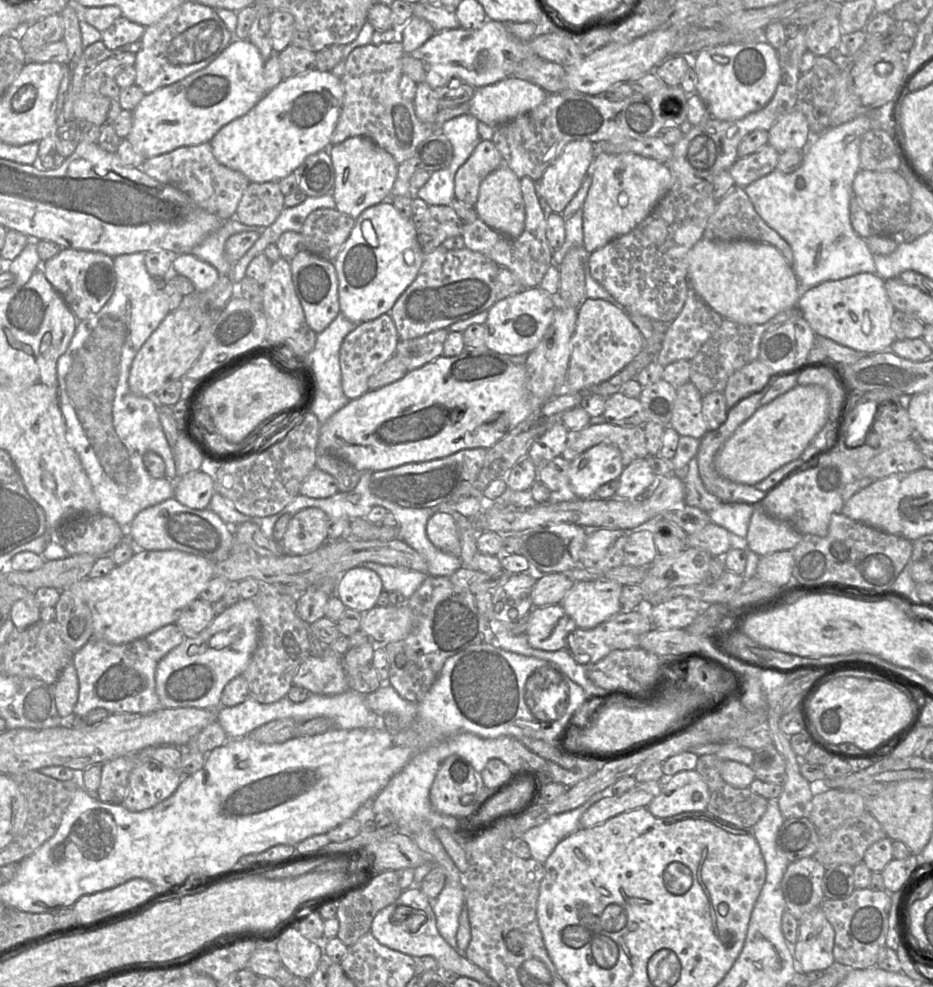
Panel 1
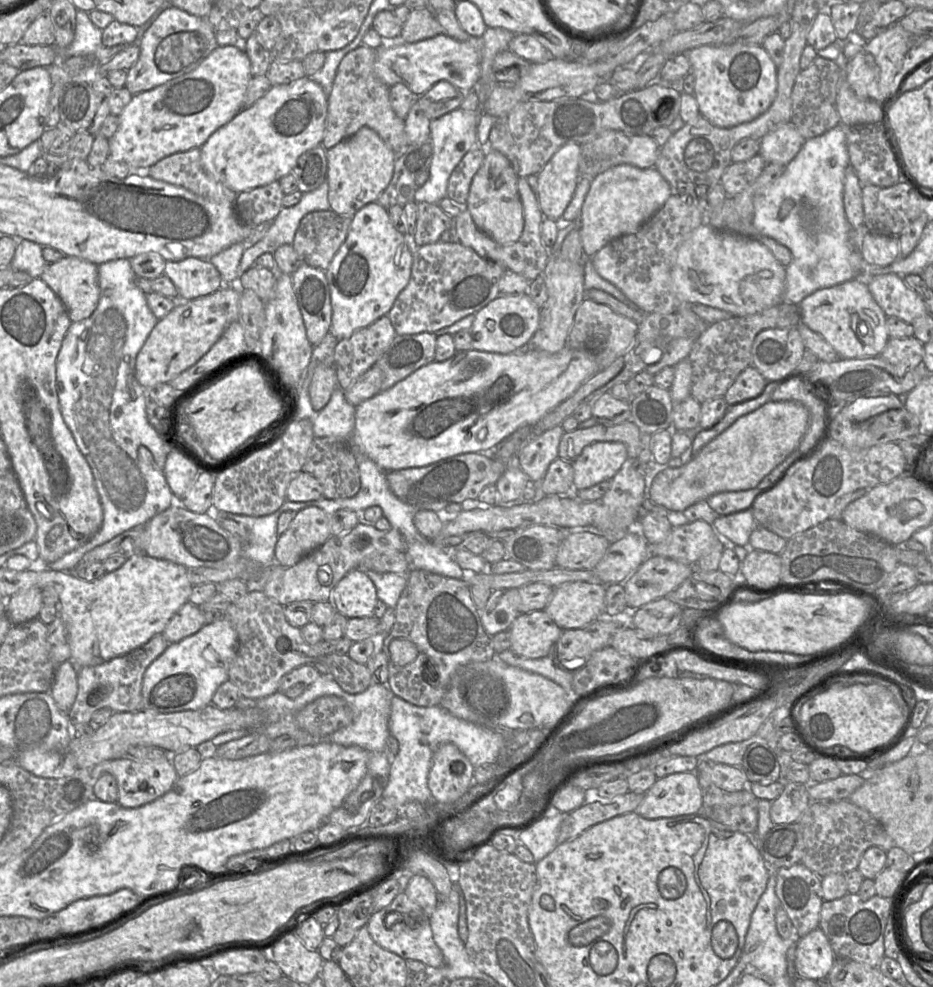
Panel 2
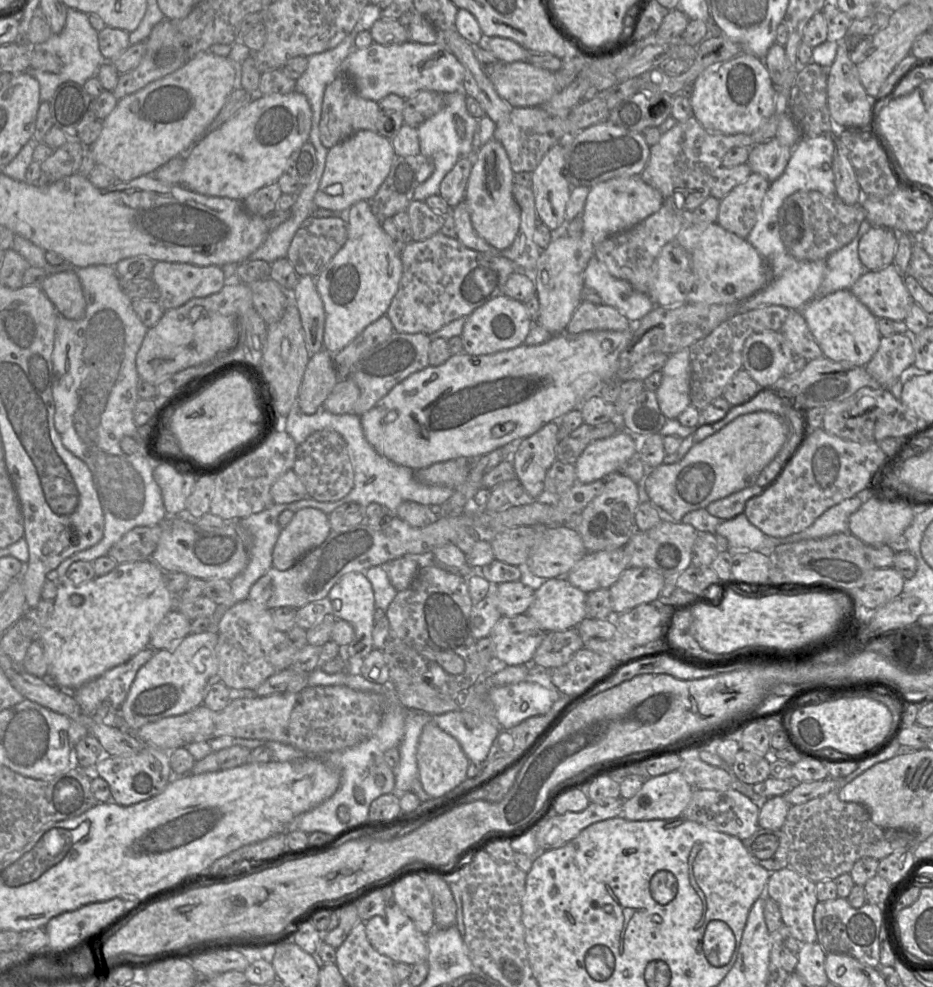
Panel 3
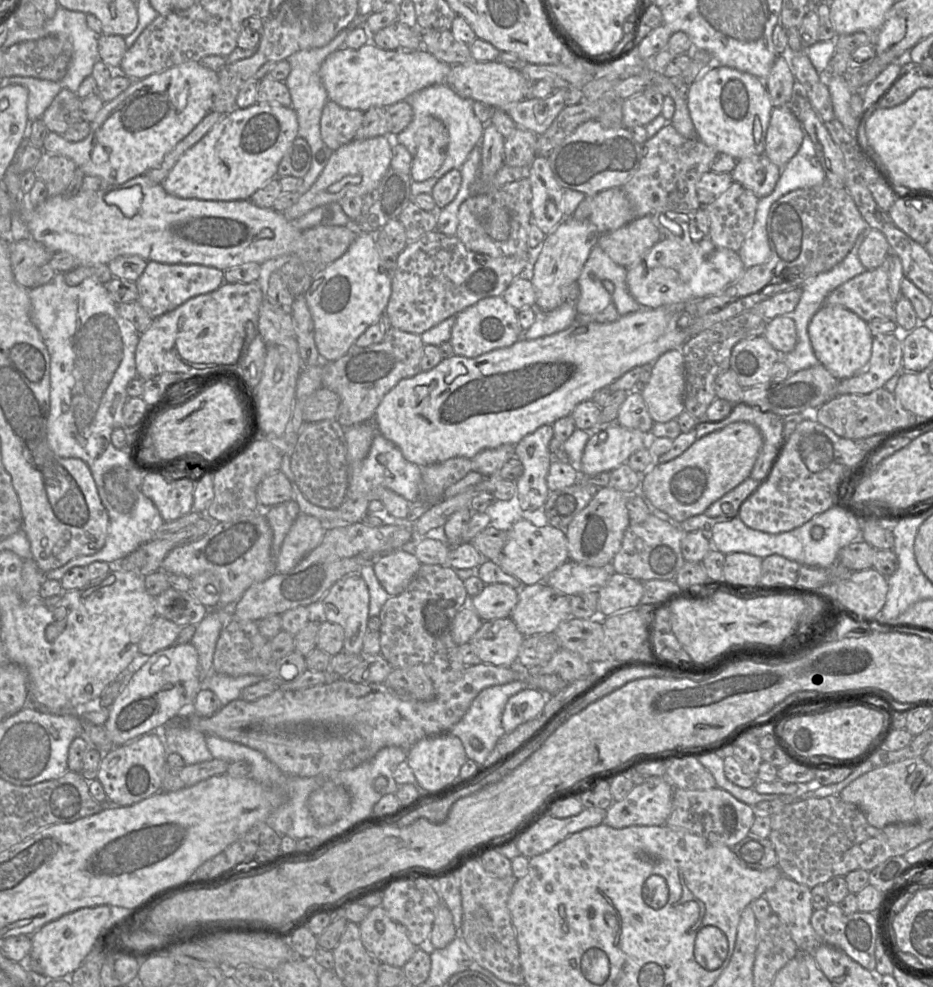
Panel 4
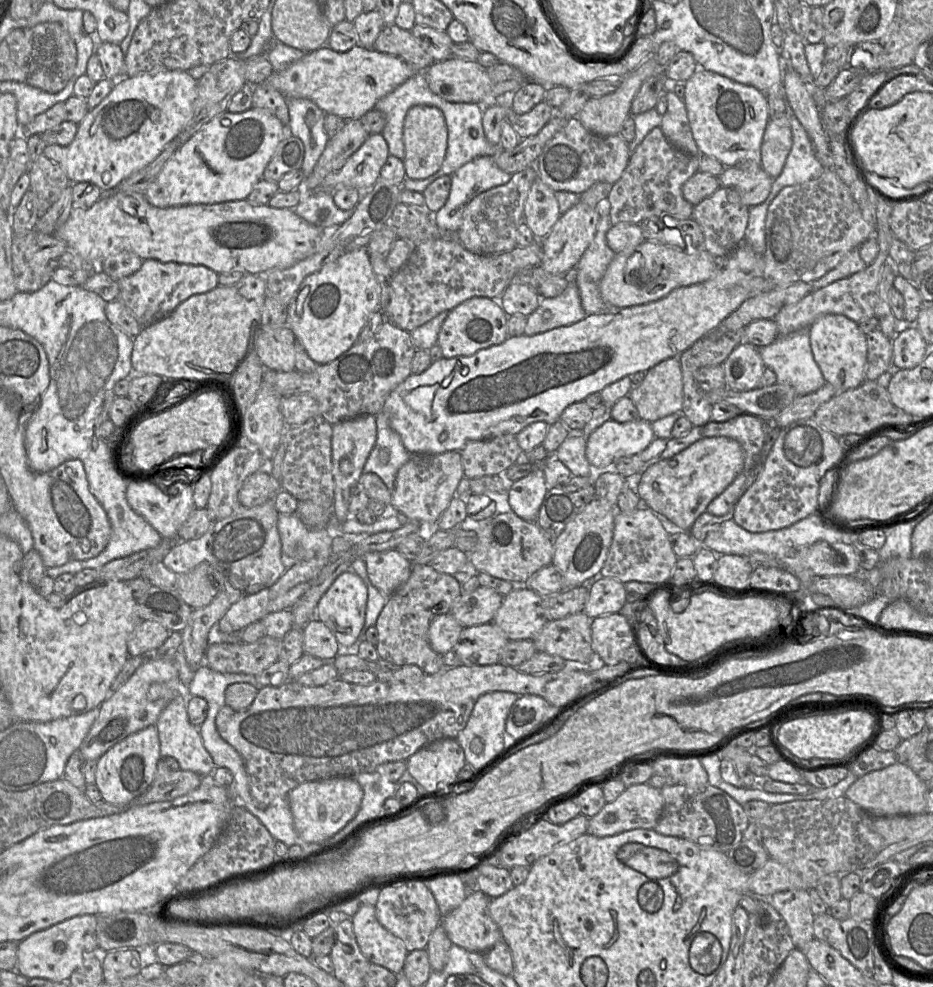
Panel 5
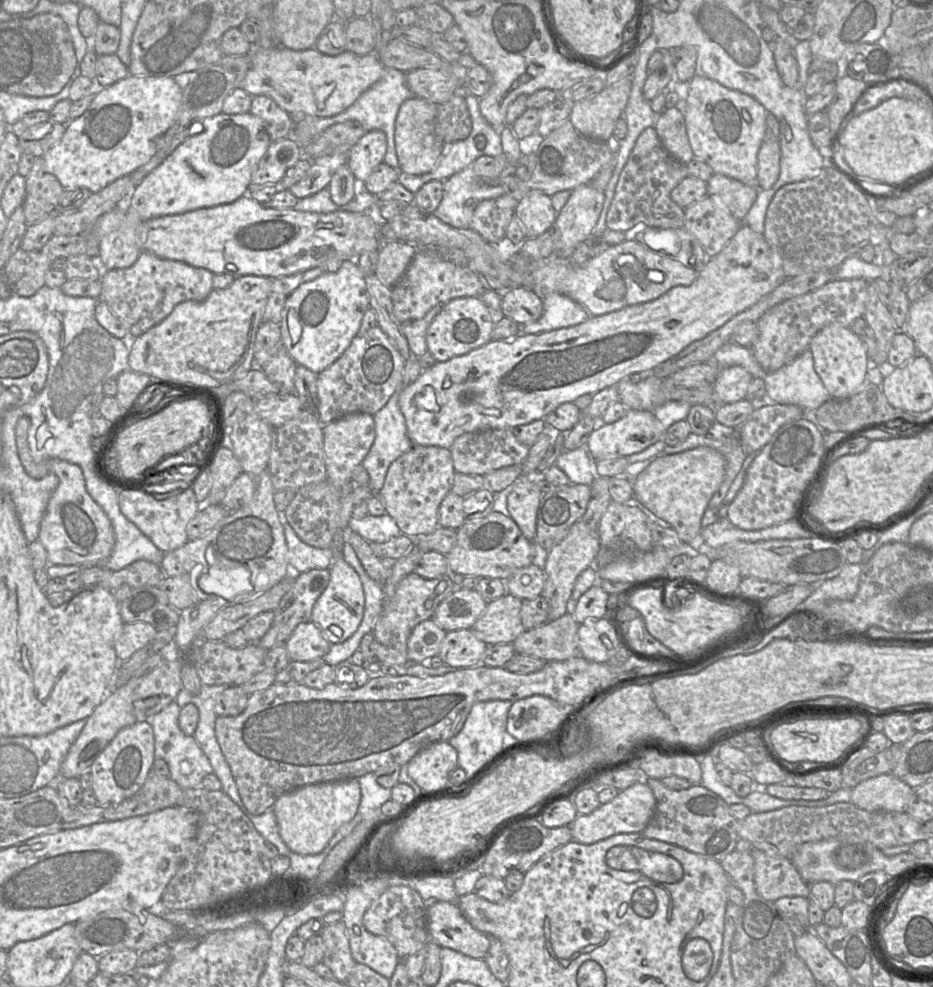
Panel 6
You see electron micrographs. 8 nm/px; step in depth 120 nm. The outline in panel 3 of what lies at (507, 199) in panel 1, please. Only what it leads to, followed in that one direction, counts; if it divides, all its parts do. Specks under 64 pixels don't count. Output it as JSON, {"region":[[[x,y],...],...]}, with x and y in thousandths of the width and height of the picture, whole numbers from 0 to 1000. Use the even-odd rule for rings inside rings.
{"region":[[[529,140],[510,154],[497,204],[503,211],[508,233],[534,253],[543,252],[550,247],[557,230],[557,210],[549,196],[550,178],[551,174],[540,149]]]}

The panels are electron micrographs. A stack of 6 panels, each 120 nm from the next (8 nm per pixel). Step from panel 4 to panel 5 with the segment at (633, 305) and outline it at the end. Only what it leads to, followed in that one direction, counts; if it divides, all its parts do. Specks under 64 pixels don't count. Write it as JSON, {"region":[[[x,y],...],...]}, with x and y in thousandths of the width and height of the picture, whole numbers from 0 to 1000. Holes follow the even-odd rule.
{"region":[[[653,219],[643,220],[638,239],[616,271],[617,289],[629,319],[646,317],[653,313],[644,301],[642,286],[660,258],[650,244],[655,229]]]}

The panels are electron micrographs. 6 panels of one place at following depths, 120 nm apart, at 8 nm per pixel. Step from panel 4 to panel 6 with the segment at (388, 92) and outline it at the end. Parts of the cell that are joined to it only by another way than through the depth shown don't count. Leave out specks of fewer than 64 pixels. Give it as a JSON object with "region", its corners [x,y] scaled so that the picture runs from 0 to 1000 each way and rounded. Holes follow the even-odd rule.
{"region":[[[304,47],[271,48],[268,60],[268,69],[254,88],[260,89],[269,97],[289,98],[313,119],[356,119],[367,114],[408,79],[413,69],[402,54],[385,56],[369,52],[363,56],[354,57],[342,53],[337,48],[325,52],[316,52]]]}

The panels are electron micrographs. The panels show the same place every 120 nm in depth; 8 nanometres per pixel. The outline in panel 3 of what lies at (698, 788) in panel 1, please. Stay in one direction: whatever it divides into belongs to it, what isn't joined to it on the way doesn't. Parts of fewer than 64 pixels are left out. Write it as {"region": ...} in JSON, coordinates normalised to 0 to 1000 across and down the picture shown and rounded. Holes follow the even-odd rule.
{"region":[[[727,780],[697,787],[677,809],[669,811],[663,828],[675,832],[728,829],[738,815],[743,800]]]}

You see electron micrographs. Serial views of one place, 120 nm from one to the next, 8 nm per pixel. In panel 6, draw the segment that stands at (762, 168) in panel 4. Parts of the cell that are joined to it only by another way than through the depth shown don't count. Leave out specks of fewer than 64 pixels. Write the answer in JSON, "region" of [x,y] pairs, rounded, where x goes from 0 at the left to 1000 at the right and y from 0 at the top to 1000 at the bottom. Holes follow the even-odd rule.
{"region":[[[764,176],[758,184],[758,195],[780,212],[786,220],[796,224],[806,210],[814,191],[801,188],[773,176]]]}

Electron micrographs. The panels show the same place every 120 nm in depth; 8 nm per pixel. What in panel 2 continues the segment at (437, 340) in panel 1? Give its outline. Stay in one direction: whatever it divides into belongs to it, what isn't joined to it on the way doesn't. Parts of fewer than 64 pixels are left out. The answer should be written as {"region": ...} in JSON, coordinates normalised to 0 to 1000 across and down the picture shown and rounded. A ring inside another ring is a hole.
{"region":[[[465,336],[424,338],[414,356],[400,370],[411,377],[407,395],[419,393],[450,372],[466,366],[468,341]]]}

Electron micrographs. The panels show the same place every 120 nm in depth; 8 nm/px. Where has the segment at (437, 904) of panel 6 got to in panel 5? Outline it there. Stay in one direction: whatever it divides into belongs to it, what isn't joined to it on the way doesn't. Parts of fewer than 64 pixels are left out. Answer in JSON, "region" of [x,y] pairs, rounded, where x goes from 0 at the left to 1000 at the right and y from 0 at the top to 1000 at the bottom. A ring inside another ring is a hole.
{"region":[[[514,902],[505,904],[489,921],[474,929],[473,937],[484,956],[513,966],[532,956],[537,944],[525,928],[525,913]]]}

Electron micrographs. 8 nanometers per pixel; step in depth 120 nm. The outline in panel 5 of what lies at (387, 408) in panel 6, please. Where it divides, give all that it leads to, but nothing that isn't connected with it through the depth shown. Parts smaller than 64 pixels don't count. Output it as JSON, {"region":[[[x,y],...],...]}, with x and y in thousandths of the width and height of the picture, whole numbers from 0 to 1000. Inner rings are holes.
{"region":[[[414,418],[403,421],[404,445],[398,456],[389,479],[402,479],[420,497],[427,476],[441,464],[428,440],[420,435]]]}

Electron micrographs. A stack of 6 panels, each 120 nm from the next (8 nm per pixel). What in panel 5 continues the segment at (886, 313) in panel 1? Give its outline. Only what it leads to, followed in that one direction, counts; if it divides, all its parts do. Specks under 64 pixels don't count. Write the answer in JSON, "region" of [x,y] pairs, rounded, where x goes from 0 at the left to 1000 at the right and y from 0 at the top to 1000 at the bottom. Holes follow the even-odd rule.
{"region":[[[883,318],[868,329],[867,341],[872,364],[886,388],[907,396],[928,385],[929,343],[919,326],[901,318]]]}

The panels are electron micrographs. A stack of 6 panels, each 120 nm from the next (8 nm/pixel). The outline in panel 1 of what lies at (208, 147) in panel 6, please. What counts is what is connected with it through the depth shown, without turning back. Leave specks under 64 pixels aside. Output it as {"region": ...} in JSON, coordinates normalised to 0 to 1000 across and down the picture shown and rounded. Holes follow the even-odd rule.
{"region":[[[338,69],[323,76],[304,80],[263,117],[238,129],[225,146],[232,162],[262,176],[268,185],[300,183],[316,173],[334,156],[355,149],[355,138],[364,118],[369,100],[365,79],[355,72],[341,72]]]}

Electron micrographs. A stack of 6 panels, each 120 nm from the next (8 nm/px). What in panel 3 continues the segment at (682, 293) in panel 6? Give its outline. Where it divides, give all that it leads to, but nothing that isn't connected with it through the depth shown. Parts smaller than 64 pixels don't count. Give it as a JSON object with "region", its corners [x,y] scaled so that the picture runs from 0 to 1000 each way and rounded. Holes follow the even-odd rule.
{"region":[[[626,335],[618,338],[603,336],[579,350],[559,349],[549,354],[538,355],[528,359],[504,360],[498,357],[488,359],[469,371],[458,371],[449,375],[429,388],[424,389],[418,397],[406,405],[398,414],[386,421],[388,435],[393,447],[409,462],[422,469],[445,476],[457,474],[469,468],[476,468],[489,464],[512,464],[533,454],[543,450],[554,450],[578,437],[583,431],[599,427],[609,417],[622,413],[622,411],[633,400],[642,400],[642,394],[652,386],[662,385],[661,375],[663,373],[663,363],[677,343],[678,335]]]}

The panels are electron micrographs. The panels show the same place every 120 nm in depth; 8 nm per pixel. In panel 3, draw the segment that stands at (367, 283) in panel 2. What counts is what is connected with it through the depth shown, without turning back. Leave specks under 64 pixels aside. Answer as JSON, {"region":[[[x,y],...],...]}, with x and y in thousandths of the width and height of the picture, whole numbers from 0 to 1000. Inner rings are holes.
{"region":[[[394,204],[378,207],[370,216],[373,241],[339,281],[339,292],[348,313],[347,354],[360,360],[394,329],[414,319],[427,295],[432,268],[430,252],[412,235]]]}

